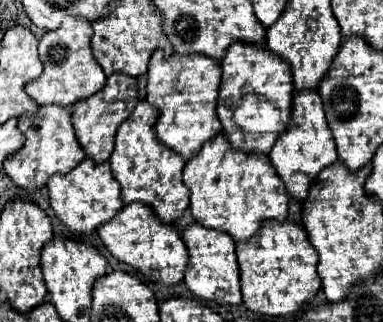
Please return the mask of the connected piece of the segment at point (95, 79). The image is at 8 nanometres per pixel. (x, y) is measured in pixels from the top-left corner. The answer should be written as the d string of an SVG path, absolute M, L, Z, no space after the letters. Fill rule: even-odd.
M65 18L65 22L51 32L45 32L39 42L39 56L45 70L39 78L27 82L25 92L39 104L61 104L73 106L77 100L99 92L105 86L105 72L91 54L93 28L87 18Z

